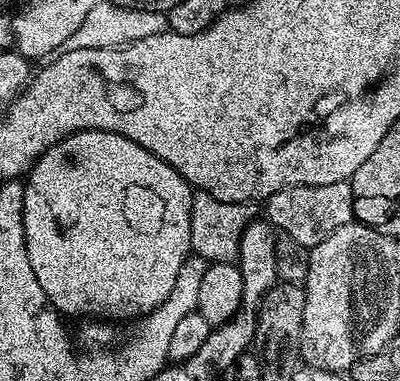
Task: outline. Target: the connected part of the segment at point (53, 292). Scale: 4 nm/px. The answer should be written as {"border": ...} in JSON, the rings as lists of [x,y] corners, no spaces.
{"border":[[[80,131],[64,141],[58,141],[39,157],[38,163],[26,174],[23,187],[23,230],[25,231],[25,247],[29,255],[29,267],[33,267],[33,275],[37,275],[37,283],[41,283],[41,291],[45,291],[47,301],[60,314],[82,319],[98,319],[108,323],[115,321],[131,321],[134,317],[146,318],[165,299],[169,299],[169,291],[173,291],[173,283],[177,283],[177,275],[187,262],[192,252],[190,245],[190,217],[193,190],[172,165],[157,159],[145,147],[133,143],[133,139],[125,139],[125,135],[117,135],[109,131]]]}

